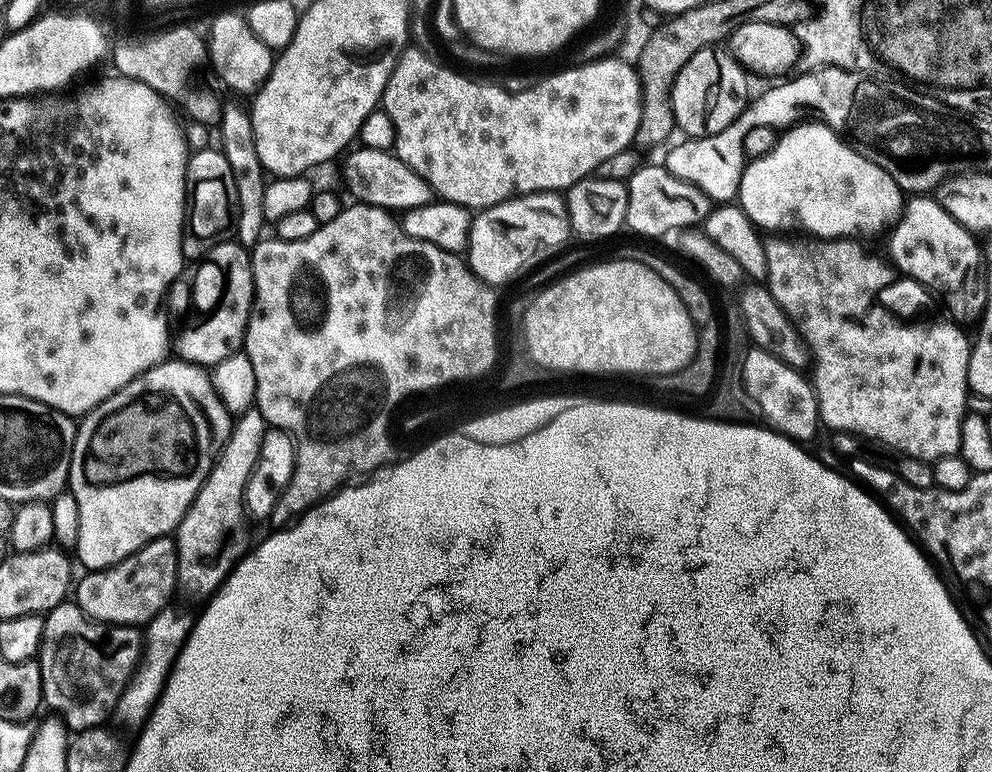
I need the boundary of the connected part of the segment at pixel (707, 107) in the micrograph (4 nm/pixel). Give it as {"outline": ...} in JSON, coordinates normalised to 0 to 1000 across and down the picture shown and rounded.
{"outline":[[[730,60],[704,65],[683,91],[677,108],[677,150],[680,162],[694,179],[724,174],[750,146],[756,132],[755,95],[749,83]]]}

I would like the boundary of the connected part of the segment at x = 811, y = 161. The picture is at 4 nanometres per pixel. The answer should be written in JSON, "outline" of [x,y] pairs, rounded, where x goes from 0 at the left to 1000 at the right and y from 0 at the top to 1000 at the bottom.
{"outline":[[[803,158],[785,172],[782,188],[771,202],[754,207],[746,232],[745,268],[767,298],[773,295],[807,295],[807,302],[829,311],[871,308],[882,301],[890,302],[903,289],[913,263],[912,250],[885,215],[863,196],[858,185],[842,166],[830,159]]]}

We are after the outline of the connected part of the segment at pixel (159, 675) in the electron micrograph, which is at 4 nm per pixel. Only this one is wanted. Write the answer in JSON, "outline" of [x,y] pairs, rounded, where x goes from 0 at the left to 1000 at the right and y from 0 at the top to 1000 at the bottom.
{"outline":[[[176,785],[164,788],[154,803],[149,804],[144,815],[145,848],[141,864],[119,909],[115,924],[116,931],[130,933],[131,937],[137,938],[136,940],[141,940],[152,927],[154,917],[161,907],[161,900],[165,896],[165,886],[169,882],[169,876],[177,861],[181,843],[184,842],[185,833],[190,830],[195,807],[195,794],[192,795],[188,789],[176,788]]]}

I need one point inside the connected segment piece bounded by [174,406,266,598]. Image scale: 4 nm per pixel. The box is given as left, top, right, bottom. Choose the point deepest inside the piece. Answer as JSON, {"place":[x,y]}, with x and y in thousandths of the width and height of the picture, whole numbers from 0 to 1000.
{"place":[211,701]}

